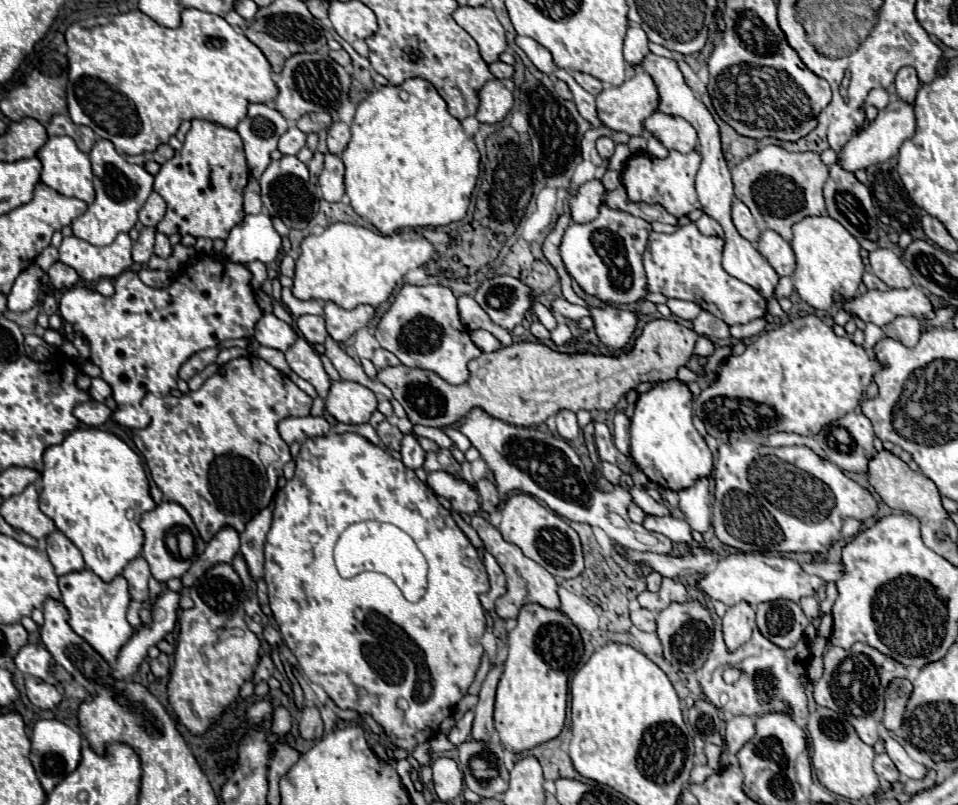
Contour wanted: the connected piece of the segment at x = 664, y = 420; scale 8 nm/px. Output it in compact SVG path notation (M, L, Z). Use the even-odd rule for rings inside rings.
M666 380L654 384L648 392L640 394L636 400L636 410L630 420L630 454L636 460L638 468L654 482L665 489L680 491L690 487L698 478L710 476L712 472L712 452L708 450L704 438L696 432L692 424L692 392L680 380Z

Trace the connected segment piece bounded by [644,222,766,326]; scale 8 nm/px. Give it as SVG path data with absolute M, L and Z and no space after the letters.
M692 222L680 226L672 234L652 232L644 252L648 290L662 292L666 298L692 300L724 320L728 326L746 324L754 318L762 318L766 314L766 300L758 296L752 286L726 274L726 270L722 268L722 250L724 238L704 236Z

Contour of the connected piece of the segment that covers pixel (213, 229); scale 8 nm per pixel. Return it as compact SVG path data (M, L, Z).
M194 120L186 134L182 150L162 164L154 180L154 190L166 200L166 216L158 224L158 232L190 234L194 238L222 238L226 240L230 228L242 220L242 192L248 184L250 170L246 164L242 138L236 130L208 122Z

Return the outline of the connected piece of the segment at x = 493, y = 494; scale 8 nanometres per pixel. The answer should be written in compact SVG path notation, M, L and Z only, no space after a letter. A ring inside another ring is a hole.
M482 479L476 484L478 492L480 492L480 507L482 510L493 513L498 506L498 490L492 482Z

